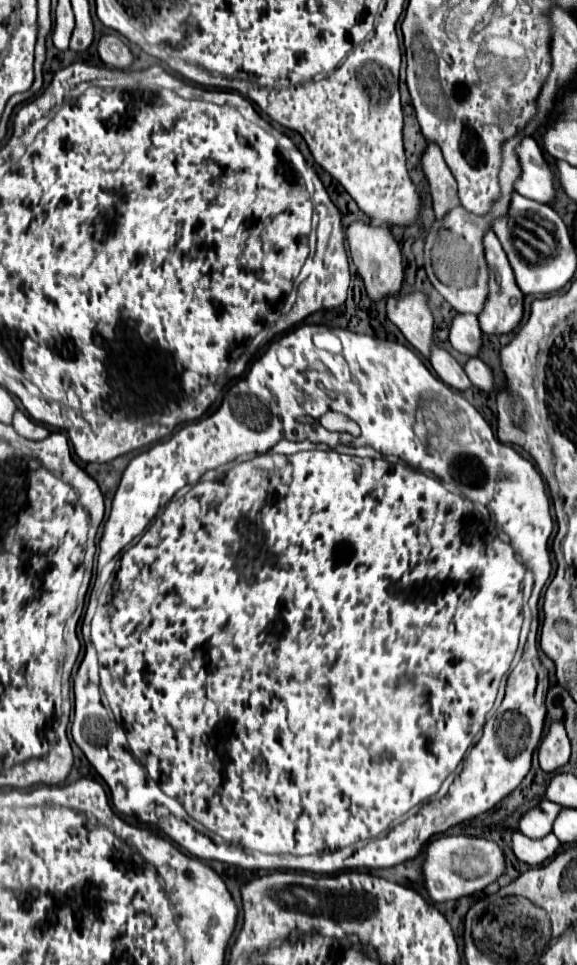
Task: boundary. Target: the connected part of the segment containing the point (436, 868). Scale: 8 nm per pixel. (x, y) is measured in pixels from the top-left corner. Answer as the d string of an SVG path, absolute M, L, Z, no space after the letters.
M445 836L431 842L425 850L423 876L429 896L435 902L457 900L461 896L475 894L495 882L505 872L505 854L503 850L485 838L473 836Z

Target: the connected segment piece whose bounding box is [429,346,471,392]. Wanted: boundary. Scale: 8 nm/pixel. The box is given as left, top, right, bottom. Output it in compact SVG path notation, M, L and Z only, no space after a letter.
M433 346L433 354L429 358L431 366L435 368L437 376L447 382L451 388L463 392L463 390L469 390L471 388L471 380L467 378L465 370L461 368L461 364L443 348L439 346Z

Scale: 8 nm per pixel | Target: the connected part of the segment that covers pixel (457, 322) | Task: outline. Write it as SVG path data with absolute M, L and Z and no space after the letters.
M457 314L451 322L449 340L455 350L475 358L483 346L483 332L475 314Z

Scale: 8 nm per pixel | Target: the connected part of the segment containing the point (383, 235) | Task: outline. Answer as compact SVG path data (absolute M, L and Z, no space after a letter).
M355 222L347 228L347 240L353 264L357 266L359 276L363 278L365 290L373 302L379 302L387 296L395 296L401 292L403 286L403 264L401 264L401 250L399 244L393 240L389 228L377 228L371 224Z

